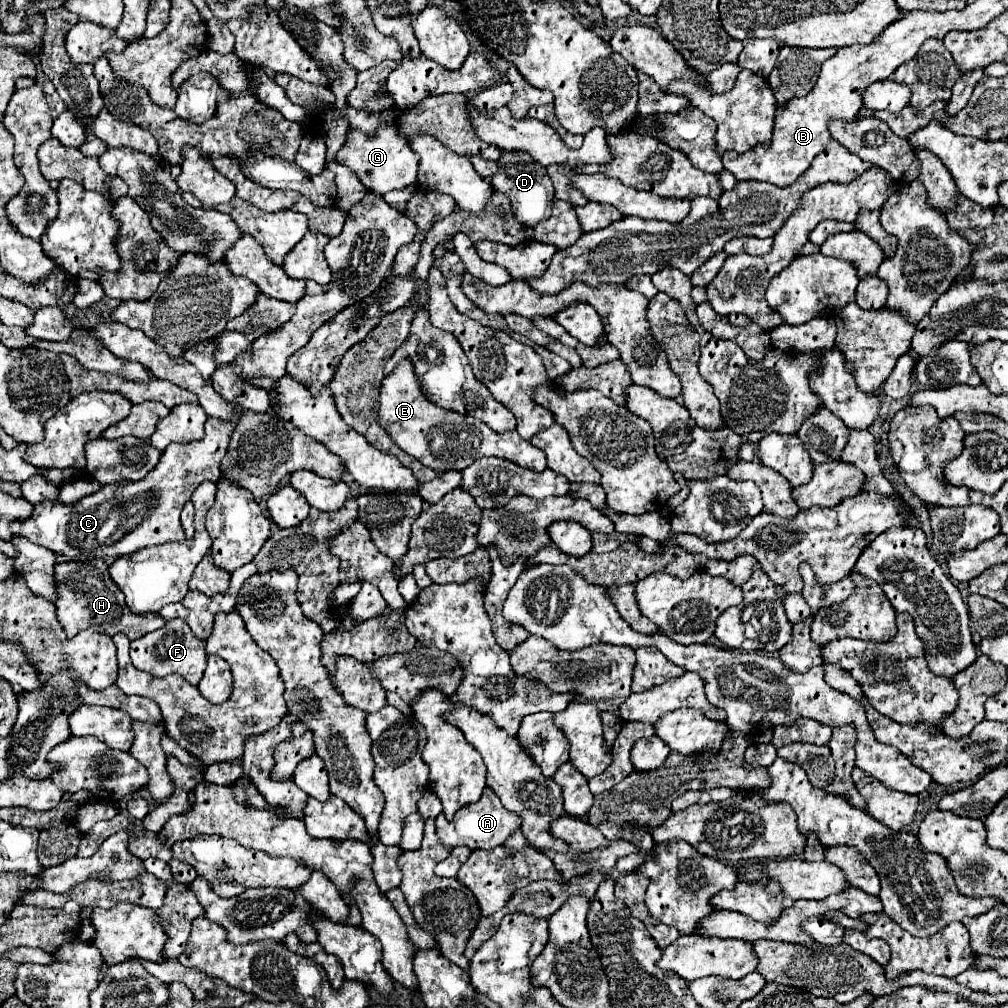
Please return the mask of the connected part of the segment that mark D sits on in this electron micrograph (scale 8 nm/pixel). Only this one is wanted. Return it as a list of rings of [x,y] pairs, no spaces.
[[[505,151],[501,155],[501,159],[497,159],[497,165],[499,165],[499,171],[497,171],[497,175],[493,175],[491,185],[497,187],[497,191],[505,193],[511,199],[515,219],[527,227],[533,227],[533,225],[545,221],[549,217],[549,209],[551,209],[551,203],[555,197],[553,183],[547,175],[547,169],[543,165],[535,163],[533,157],[525,151],[509,151],[509,153]]]

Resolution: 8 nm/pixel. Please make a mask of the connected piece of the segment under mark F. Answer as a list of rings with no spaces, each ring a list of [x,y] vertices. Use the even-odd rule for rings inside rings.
[[[173,619],[167,621],[161,629],[143,635],[137,641],[131,641],[131,659],[137,669],[147,671],[155,677],[165,677],[167,673],[179,673],[191,685],[197,685],[205,671],[207,651],[205,651],[205,643],[193,635],[193,631],[183,619]]]

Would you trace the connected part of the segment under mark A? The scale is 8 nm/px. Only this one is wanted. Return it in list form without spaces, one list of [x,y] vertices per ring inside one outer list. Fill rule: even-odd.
[[[485,787],[483,795],[477,803],[459,809],[451,821],[447,821],[443,813],[437,817],[437,835],[439,835],[441,843],[445,843],[447,847],[467,845],[473,849],[489,851],[489,849],[495,849],[497,845],[503,845],[507,841],[507,837],[519,827],[521,827],[521,817],[517,813],[507,811],[491,787]]]

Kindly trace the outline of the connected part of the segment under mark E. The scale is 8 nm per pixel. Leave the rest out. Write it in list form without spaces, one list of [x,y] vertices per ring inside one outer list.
[[[407,361],[399,363],[381,385],[379,421],[405,453],[435,471],[461,471],[481,457],[501,457],[531,471],[545,471],[545,453],[533,447],[529,441],[521,439],[515,429],[507,433],[493,433],[479,419],[433,405],[425,395],[421,395],[423,391],[417,385],[419,383],[413,375],[413,367]]]

